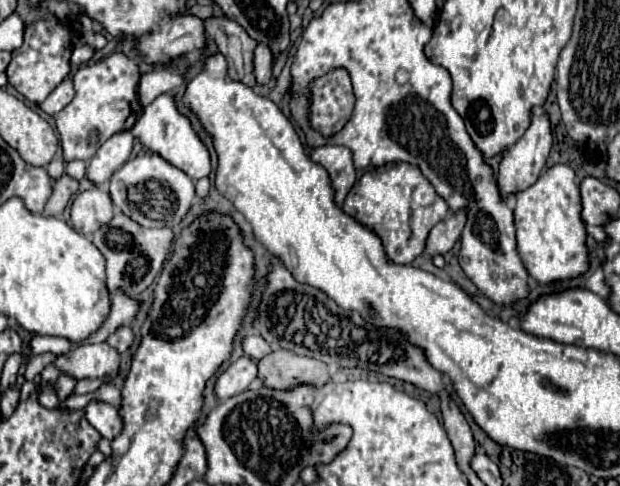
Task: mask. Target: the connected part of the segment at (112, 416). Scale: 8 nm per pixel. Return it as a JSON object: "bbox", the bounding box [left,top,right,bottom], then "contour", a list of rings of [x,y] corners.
{"bbox":[86,402,124,440],"contour":[[[90,402],[86,406],[86,418],[102,436],[112,436],[112,440],[120,434],[120,428],[124,428],[118,408],[106,402]]]}

